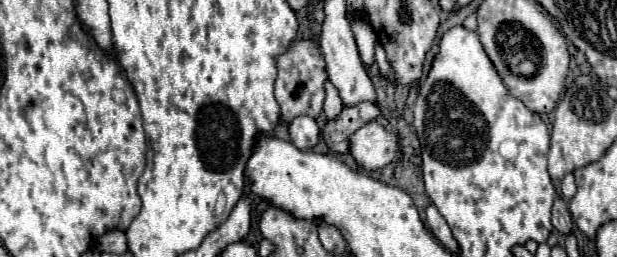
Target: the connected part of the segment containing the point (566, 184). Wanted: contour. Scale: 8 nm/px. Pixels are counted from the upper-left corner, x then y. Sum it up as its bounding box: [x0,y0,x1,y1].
[561,174,575,200]

